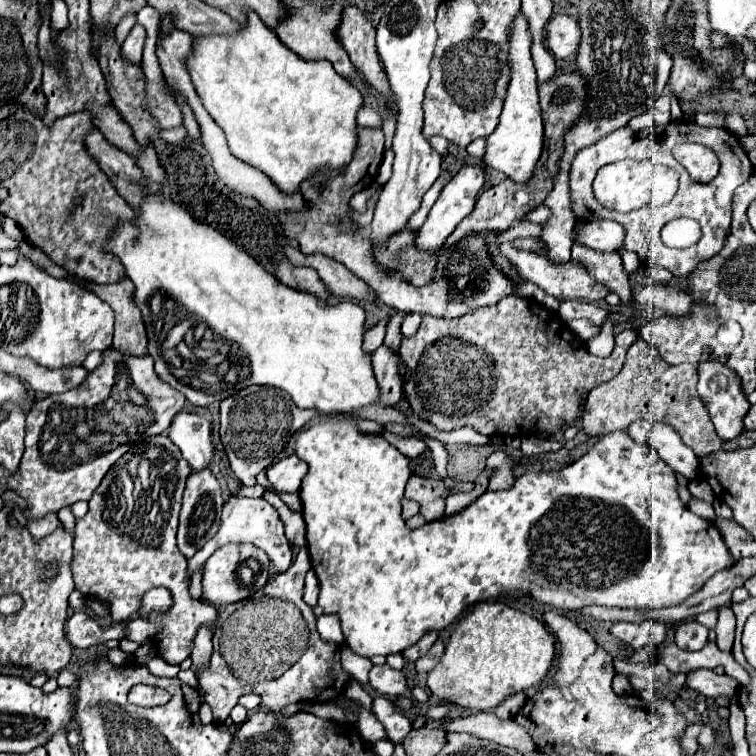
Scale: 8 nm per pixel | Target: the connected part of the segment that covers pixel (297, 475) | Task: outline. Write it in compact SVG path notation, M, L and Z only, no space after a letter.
M295 454L287 456L279 462L275 462L267 470L269 482L279 490L279 492L299 492L301 480L307 474L307 464L299 460Z

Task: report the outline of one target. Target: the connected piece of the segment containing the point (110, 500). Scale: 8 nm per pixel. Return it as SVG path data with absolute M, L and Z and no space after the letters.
M165 434L153 436L151 440L145 440L143 444L131 448L111 466L99 488L93 492L93 498L89 500L89 512L81 520L77 520L73 560L71 560L75 590L79 590L83 596L93 596L103 602L109 602L113 622L125 622L133 614L137 614L141 606L141 598L149 588L163 586L171 592L174 600L173 608L167 614L151 616L151 622L163 624L163 630L155 636L157 638L155 646L159 646L159 656L169 664L181 664L189 656L189 646L193 644L197 628L201 624L213 626L217 620L215 606L190 596L188 563L175 542L181 496L189 474L191 474L189 464L183 460L179 448Z

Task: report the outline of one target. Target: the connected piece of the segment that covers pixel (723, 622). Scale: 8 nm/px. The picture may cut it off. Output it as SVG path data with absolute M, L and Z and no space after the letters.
M719 606L719 620L715 626L717 634L717 646L725 652L729 652L729 644L733 644L733 628L735 628L735 616L729 606Z

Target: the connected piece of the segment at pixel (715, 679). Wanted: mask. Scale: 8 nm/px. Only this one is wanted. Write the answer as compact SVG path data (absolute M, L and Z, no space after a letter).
M697 668L697 670L691 670L687 674L687 688L707 696L707 698L713 698L717 694L725 694L729 698L737 698L737 690L739 690L739 684L737 680L733 680L731 676L719 676L715 674L713 670L705 670L705 668Z

